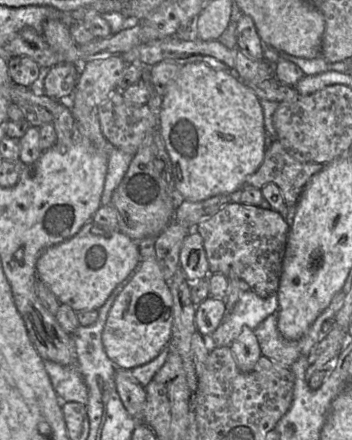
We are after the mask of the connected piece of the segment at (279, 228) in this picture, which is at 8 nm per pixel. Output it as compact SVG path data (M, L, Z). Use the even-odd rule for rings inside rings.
M238 203L221 208L195 228L203 239L209 274L239 278L261 298L277 293L289 226L280 213Z

